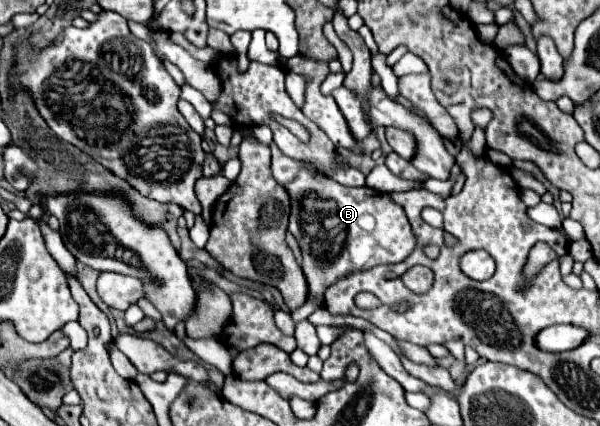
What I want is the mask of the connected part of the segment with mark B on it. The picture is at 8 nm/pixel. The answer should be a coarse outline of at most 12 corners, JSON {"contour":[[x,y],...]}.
{"contour":[[301,170],[285,188],[307,298],[417,246],[403,208]]}

